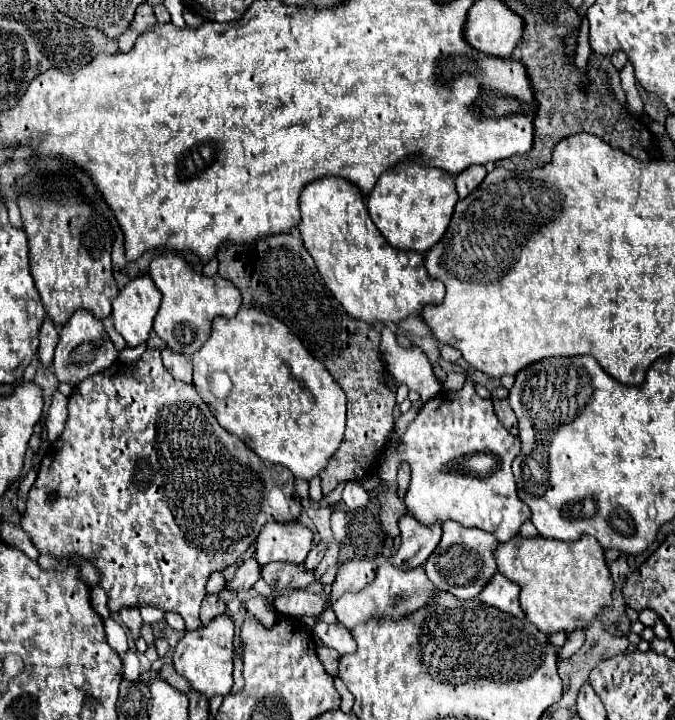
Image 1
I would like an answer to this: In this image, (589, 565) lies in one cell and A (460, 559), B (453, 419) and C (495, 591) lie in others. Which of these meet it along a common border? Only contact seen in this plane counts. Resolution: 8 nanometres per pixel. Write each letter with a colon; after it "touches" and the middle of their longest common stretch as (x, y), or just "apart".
A: touches (496, 558)
B: touches (509, 540)
C: touches (519, 591)

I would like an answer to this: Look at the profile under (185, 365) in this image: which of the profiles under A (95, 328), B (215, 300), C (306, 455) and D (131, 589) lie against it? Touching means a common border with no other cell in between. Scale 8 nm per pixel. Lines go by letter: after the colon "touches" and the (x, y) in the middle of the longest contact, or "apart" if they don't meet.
A: apart
B: touches (177, 352)
C: touches (192, 368)
D: touches (171, 373)

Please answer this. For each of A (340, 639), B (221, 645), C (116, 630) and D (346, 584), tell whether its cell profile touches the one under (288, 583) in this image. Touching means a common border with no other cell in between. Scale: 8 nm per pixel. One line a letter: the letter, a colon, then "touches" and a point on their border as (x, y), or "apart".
A: apart
B: apart
C: apart
D: apart

